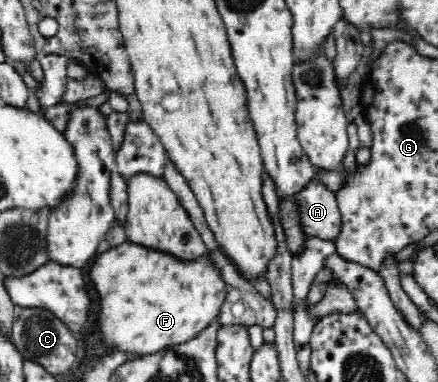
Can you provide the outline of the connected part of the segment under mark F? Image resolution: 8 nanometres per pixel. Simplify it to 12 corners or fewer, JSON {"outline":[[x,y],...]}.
{"outline":[[126,241],[96,259],[98,325],[136,357],[217,320],[227,281]]}

